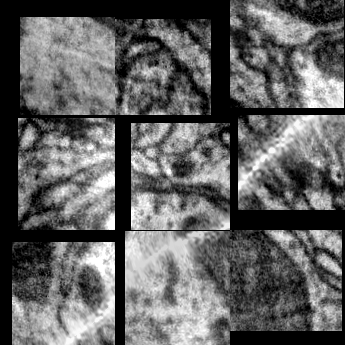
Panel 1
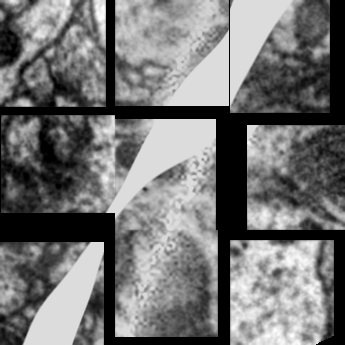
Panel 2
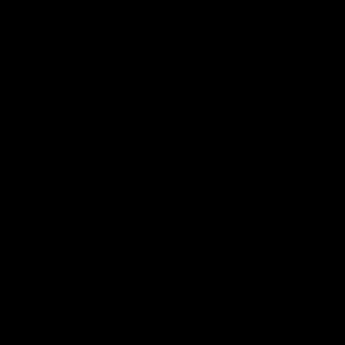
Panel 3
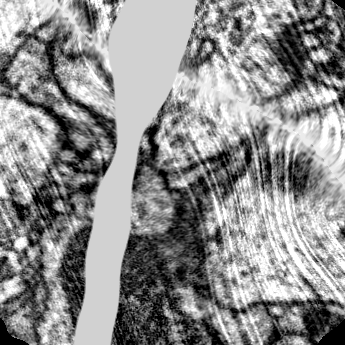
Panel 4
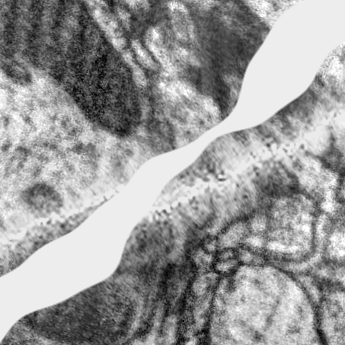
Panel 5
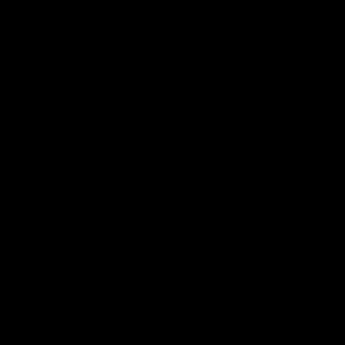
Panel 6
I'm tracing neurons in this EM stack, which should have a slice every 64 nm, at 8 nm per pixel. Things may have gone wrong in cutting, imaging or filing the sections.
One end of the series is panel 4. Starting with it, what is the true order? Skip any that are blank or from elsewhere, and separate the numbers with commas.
4, 2, 5, 1

